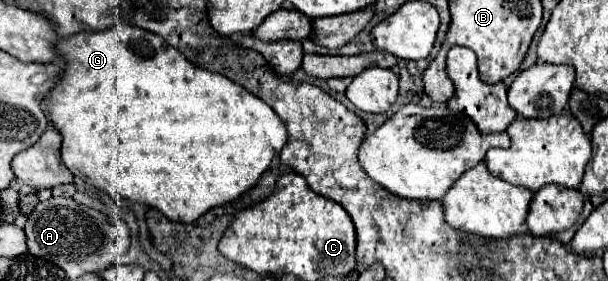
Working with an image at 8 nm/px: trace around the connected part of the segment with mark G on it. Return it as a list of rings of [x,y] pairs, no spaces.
[[[116,23],[114,27],[108,27],[106,31],[92,31],[92,33],[84,31],[84,33],[58,39],[56,51],[66,61],[66,67],[64,67],[64,77],[56,83],[56,87],[50,89],[50,95],[46,97],[46,107],[50,113],[50,121],[64,137],[62,161],[76,177],[82,177],[86,183],[106,191],[114,201],[124,199],[134,201],[134,203],[144,203],[162,211],[172,221],[192,223],[194,219],[210,211],[212,207],[228,203],[236,199],[238,195],[242,195],[244,191],[248,191],[260,179],[260,175],[270,167],[270,161],[274,159],[274,155],[280,153],[288,141],[286,125],[278,119],[272,107],[268,107],[262,99],[246,91],[242,85],[226,79],[224,75],[194,67],[176,47],[168,45],[162,37],[152,35],[152,31],[126,25],[126,23]]]

